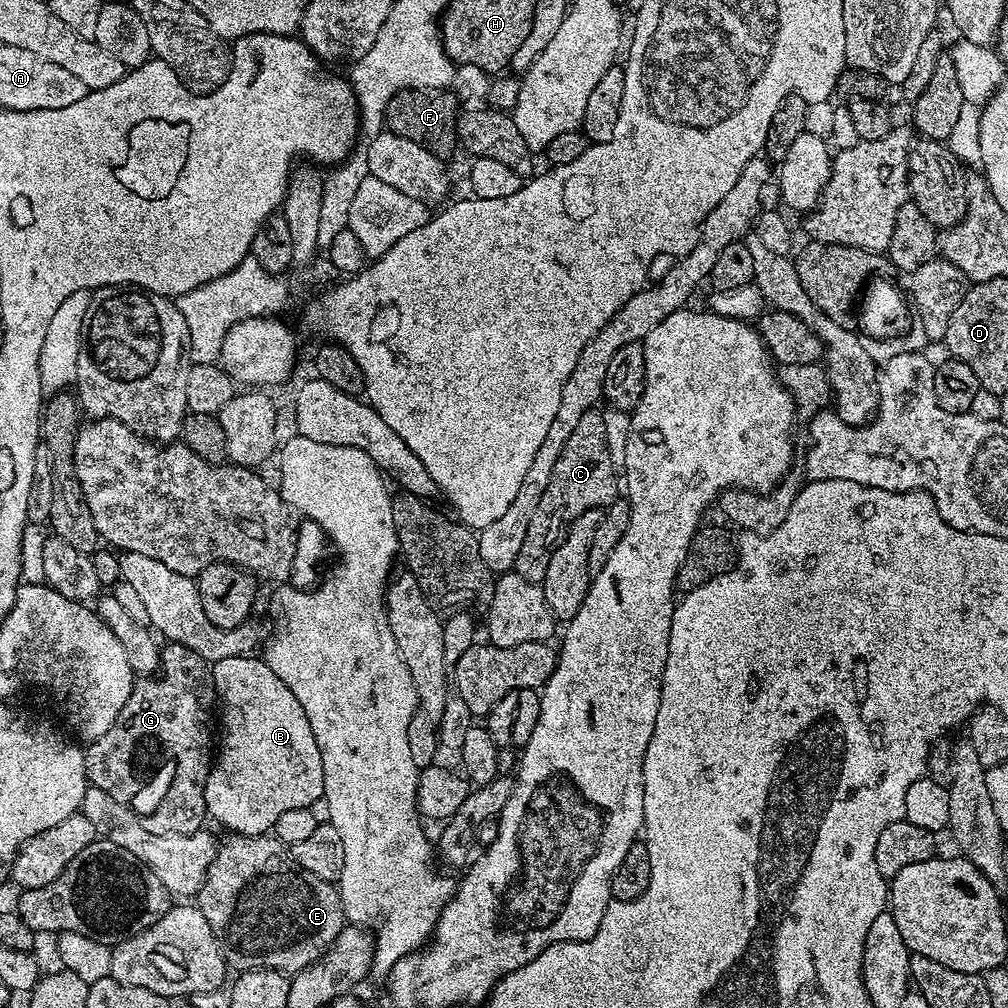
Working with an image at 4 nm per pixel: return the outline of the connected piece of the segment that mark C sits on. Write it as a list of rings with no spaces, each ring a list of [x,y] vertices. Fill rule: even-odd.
[[[600,410],[582,414],[574,434],[566,438],[566,446],[558,462],[554,462],[554,470],[538,502],[538,510],[534,510],[530,526],[526,526],[526,542],[522,542],[522,550],[518,550],[514,570],[522,574],[526,582],[543,585],[549,551],[556,547],[562,533],[573,520],[586,510],[603,510],[618,498],[618,469],[614,467],[610,458],[604,417],[605,413]]]

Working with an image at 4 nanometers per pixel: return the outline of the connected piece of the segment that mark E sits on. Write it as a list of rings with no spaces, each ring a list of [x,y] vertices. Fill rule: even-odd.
[[[235,834],[227,837],[229,840],[219,845],[216,850],[216,857],[208,871],[208,877],[204,879],[204,885],[200,887],[198,893],[198,906],[202,910],[202,914],[206,918],[206,922],[210,922],[212,933],[216,935],[216,941],[220,943],[224,949],[224,958],[229,965],[232,964],[236,970],[247,970],[250,968],[273,968],[275,972],[283,972],[285,974],[295,974],[301,972],[304,968],[308,968],[311,964],[316,963],[321,956],[327,951],[329,945],[332,944],[334,938],[346,926],[346,913],[342,902],[340,901],[340,890],[335,883],[318,878],[314,874],[304,872],[303,876],[299,871],[292,872],[294,869],[293,861],[290,859],[289,853],[286,851],[285,845],[276,839],[275,835],[265,834],[263,836],[238,836]]]

